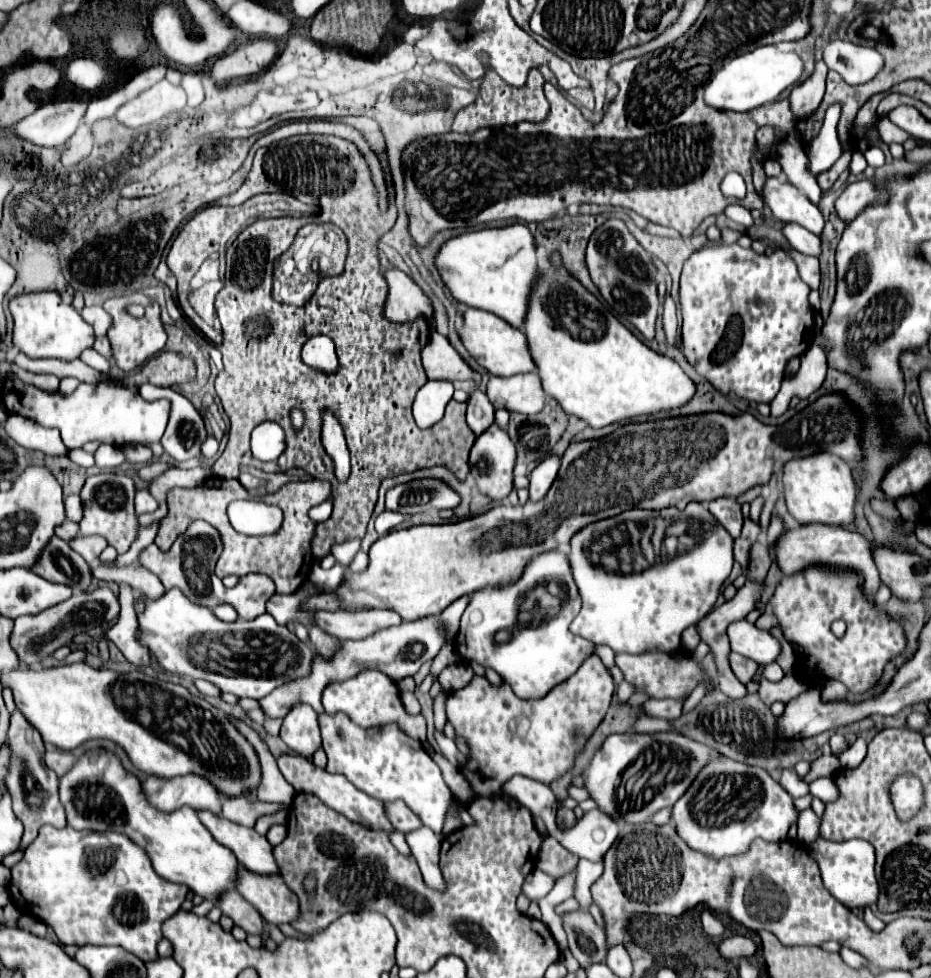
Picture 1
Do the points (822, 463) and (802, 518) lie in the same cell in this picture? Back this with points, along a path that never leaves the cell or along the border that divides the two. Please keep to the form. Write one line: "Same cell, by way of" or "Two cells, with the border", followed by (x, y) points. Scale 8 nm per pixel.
Same cell, by way of (804, 508)

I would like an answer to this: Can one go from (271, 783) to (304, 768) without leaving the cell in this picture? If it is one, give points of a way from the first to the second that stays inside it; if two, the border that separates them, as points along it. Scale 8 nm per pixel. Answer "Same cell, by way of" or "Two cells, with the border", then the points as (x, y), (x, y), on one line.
Two cells, with the border (277, 758), (280, 773), (297, 792)

